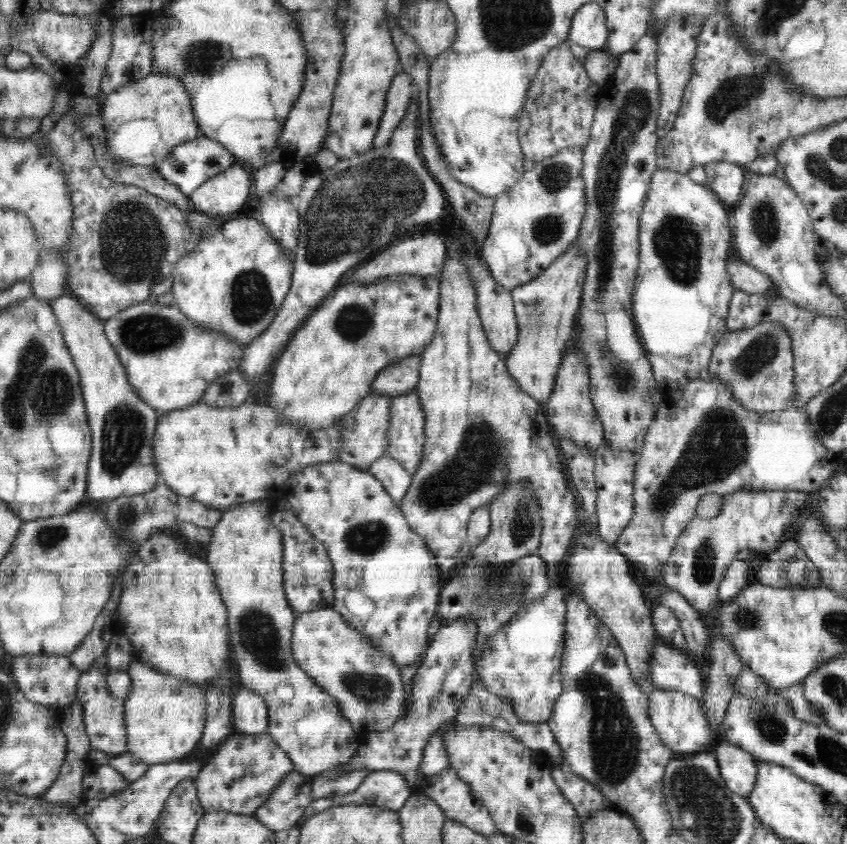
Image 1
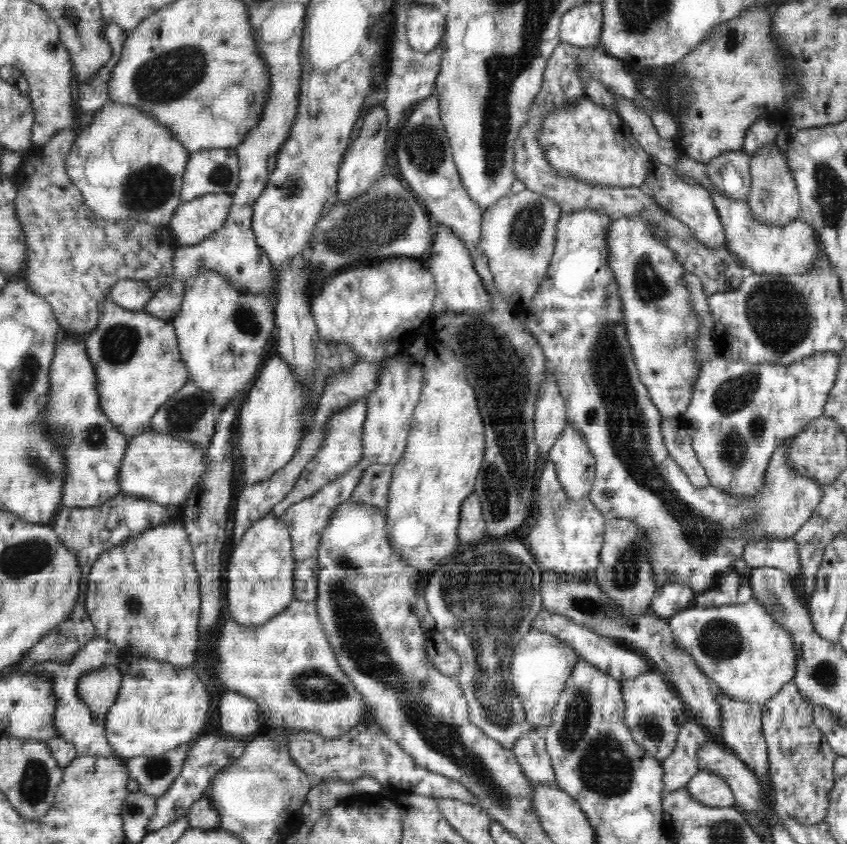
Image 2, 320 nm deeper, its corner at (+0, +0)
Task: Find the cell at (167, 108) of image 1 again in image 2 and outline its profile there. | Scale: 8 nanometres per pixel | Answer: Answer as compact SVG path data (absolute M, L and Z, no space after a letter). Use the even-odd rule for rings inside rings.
M107 102L93 113L92 124L77 136L66 157L65 169L96 218L110 222L135 220L152 226L167 226L182 203L182 176L188 158L190 152L175 139L167 125L152 120L149 114L140 112L135 106Z

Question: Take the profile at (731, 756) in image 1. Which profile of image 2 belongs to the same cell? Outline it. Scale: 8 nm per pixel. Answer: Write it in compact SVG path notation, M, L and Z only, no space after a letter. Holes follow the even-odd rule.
M698 770L686 785L689 795L704 806L735 807L735 798L726 781L707 770Z

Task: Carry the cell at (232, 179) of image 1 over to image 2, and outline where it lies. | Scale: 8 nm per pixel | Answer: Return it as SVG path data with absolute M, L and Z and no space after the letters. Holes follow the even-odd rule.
M221 193L181 203L168 224L173 240L182 247L202 242L224 226L232 201L232 195Z

